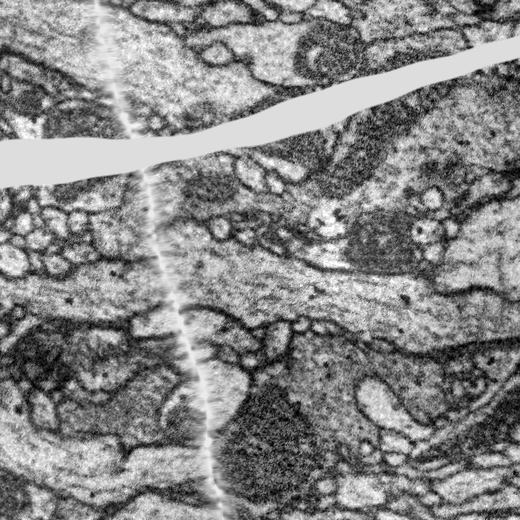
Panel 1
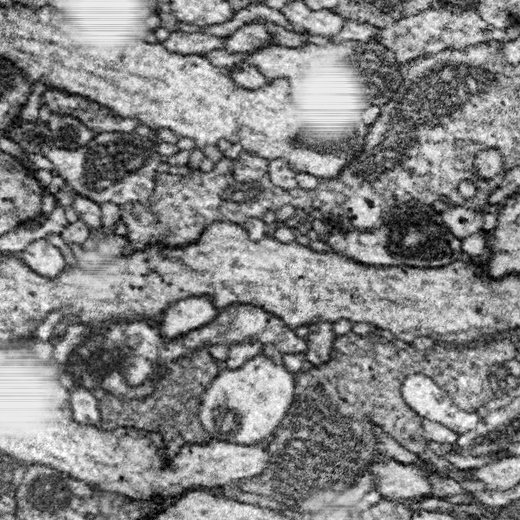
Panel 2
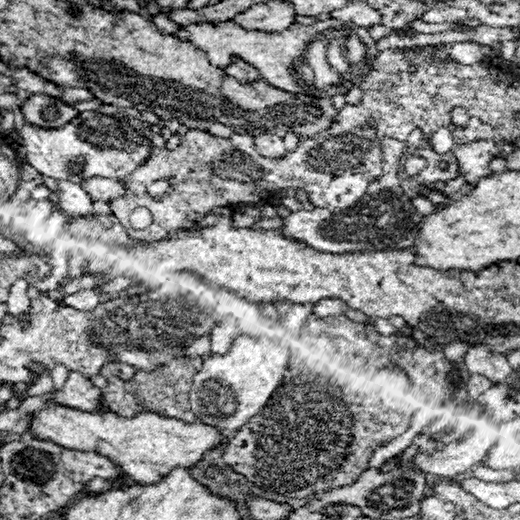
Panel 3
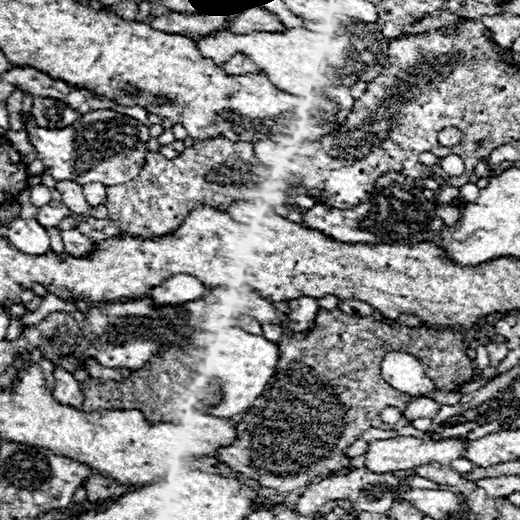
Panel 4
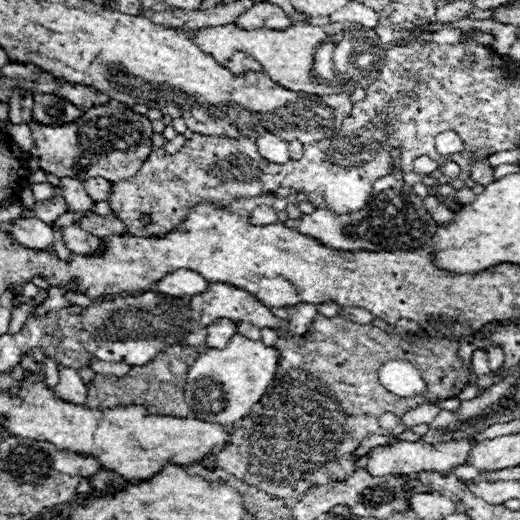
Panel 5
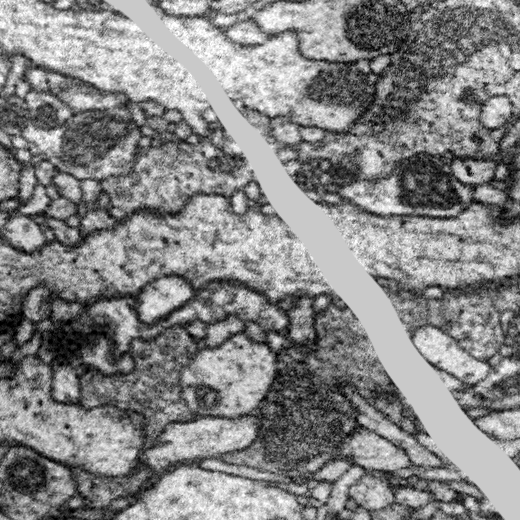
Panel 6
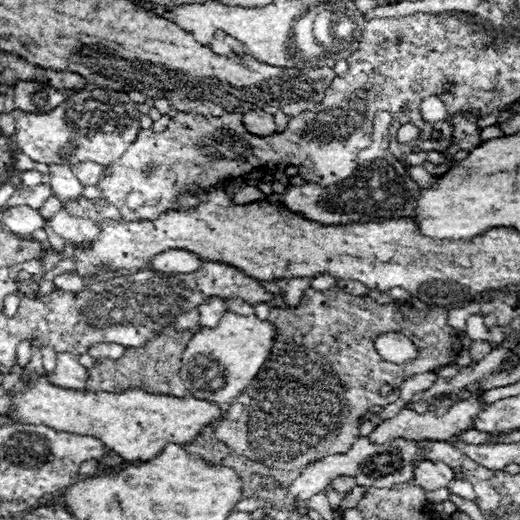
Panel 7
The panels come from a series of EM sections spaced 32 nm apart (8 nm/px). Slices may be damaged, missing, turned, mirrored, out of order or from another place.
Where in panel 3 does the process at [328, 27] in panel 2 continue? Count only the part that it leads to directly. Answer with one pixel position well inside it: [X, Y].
[305, 4]

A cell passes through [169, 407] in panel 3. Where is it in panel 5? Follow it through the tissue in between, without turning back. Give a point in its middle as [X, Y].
[159, 387]

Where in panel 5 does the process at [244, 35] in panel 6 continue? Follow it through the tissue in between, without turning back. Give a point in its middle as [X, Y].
[241, 62]

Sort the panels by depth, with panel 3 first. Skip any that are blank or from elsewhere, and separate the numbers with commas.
3, 7, 5, 4, 1, 2, 6

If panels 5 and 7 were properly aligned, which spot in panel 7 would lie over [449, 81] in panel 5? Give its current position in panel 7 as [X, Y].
[430, 48]

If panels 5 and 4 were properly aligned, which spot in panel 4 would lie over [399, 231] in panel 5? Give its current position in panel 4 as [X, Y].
[400, 226]

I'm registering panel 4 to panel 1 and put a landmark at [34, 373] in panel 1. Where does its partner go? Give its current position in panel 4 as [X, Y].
[55, 351]

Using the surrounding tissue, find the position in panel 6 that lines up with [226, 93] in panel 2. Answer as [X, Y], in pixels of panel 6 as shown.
[224, 52]

